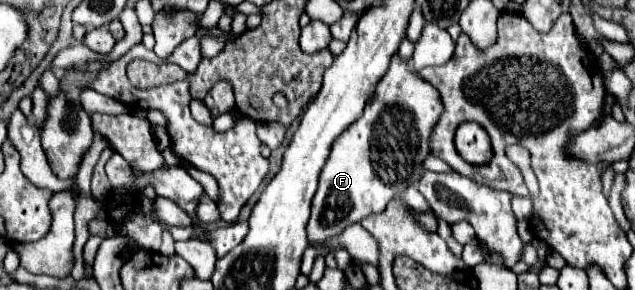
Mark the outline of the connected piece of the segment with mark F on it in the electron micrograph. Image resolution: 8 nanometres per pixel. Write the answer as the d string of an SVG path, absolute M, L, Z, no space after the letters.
M392 56L390 68L378 82L362 118L334 142L312 200L312 214L306 226L308 246L322 244L332 236L342 234L348 224L384 212L396 194L402 194L416 182L424 172L422 160L430 154L426 144L430 128L434 128L440 114L442 102L438 100L438 90L424 80L418 80L416 72L408 70L404 60Z

